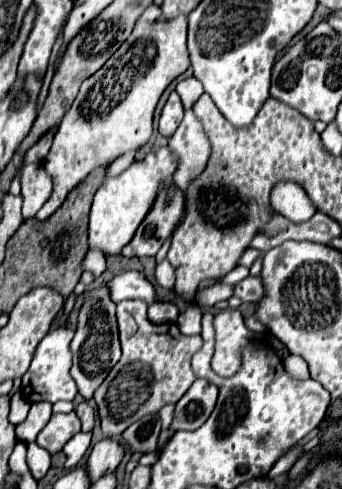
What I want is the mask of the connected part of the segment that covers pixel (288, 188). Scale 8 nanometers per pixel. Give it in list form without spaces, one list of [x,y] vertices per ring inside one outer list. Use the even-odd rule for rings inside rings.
[[[293,181],[277,183],[277,187],[271,191],[271,207],[293,223],[303,223],[315,213],[307,193]]]

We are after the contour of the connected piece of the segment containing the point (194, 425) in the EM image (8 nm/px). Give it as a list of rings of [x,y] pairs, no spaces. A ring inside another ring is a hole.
[[[197,379],[175,405],[175,419],[171,423],[171,429],[175,431],[199,429],[209,419],[215,401],[217,401],[217,387],[205,379]]]

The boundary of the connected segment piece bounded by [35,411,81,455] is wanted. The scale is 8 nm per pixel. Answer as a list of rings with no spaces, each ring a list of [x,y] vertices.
[[[75,411],[63,415],[63,413],[55,413],[49,423],[43,427],[43,431],[37,435],[37,445],[47,449],[51,455],[59,453],[63,449],[63,445],[81,431],[81,423],[79,417],[75,415]]]

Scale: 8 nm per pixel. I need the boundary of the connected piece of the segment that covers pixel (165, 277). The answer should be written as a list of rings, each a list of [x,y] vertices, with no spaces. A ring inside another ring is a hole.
[[[163,259],[161,263],[157,263],[155,265],[155,280],[157,285],[172,289],[175,285],[175,271],[171,265],[169,265],[169,261],[167,259]]]

